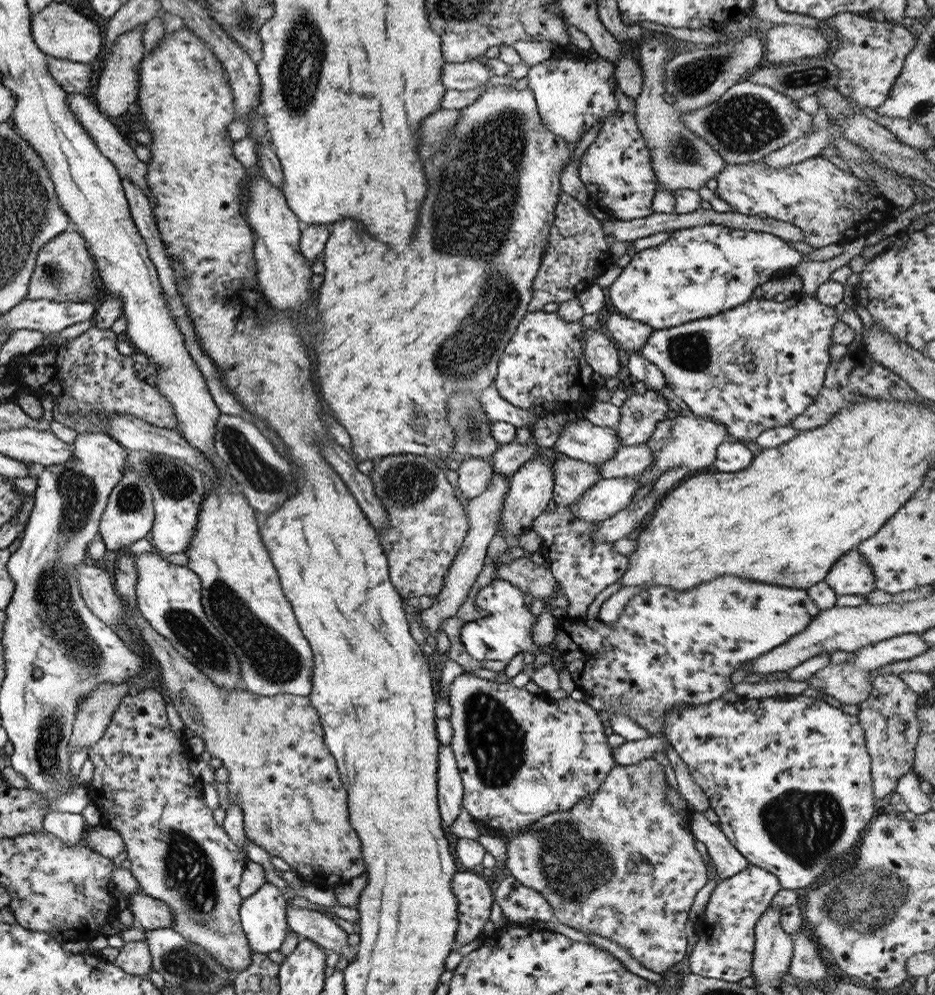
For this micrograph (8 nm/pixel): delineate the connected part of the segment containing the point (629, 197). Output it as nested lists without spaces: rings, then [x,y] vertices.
[[[616,113],[601,123],[597,137],[579,158],[578,164],[578,177],[585,186],[588,202],[608,210],[613,219],[645,218],[653,213],[652,198],[657,178],[636,120],[629,113]]]

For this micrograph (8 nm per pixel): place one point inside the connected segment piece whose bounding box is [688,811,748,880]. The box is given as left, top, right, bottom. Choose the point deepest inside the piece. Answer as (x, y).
(727, 861)

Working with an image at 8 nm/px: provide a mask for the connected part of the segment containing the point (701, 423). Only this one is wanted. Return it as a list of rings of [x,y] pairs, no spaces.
[[[678,412],[673,418],[665,418],[657,422],[655,430],[646,440],[647,448],[654,458],[652,465],[643,474],[633,477],[636,477],[638,484],[645,486],[651,480],[659,478],[665,470],[675,466],[686,466],[689,471],[701,470],[714,463],[716,448],[725,440],[727,440],[726,430],[716,420]]]

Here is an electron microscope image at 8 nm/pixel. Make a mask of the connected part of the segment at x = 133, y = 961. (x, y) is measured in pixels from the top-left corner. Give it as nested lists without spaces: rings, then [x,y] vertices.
[[[133,940],[124,942],[119,947],[119,953],[112,963],[127,974],[147,976],[151,961],[147,943],[143,940]]]

